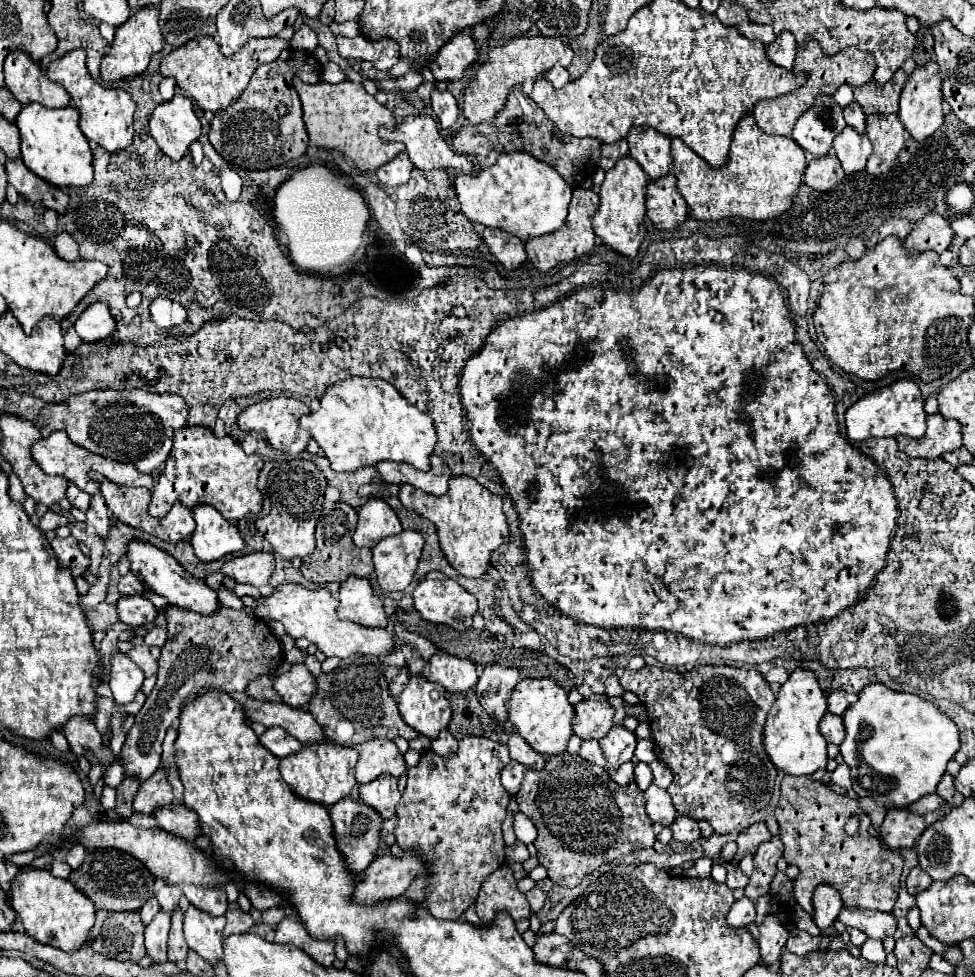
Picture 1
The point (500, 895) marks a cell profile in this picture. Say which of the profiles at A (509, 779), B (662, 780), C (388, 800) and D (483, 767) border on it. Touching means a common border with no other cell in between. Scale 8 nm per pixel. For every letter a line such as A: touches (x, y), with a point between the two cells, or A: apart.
A: apart
B: apart
C: apart
D: touches (486, 878)

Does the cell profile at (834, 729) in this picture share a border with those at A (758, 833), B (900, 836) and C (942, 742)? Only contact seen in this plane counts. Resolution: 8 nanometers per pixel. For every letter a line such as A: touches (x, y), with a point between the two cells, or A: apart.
A: apart
B: apart
C: touches (844, 729)

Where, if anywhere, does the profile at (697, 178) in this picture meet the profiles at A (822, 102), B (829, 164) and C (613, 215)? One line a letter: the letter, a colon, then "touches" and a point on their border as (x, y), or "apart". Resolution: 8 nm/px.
A: touches (800, 146)
B: touches (804, 170)
C: apart

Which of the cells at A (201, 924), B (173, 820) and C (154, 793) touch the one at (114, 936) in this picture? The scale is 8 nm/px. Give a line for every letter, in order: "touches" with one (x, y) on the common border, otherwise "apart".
A: apart
B: apart
C: apart

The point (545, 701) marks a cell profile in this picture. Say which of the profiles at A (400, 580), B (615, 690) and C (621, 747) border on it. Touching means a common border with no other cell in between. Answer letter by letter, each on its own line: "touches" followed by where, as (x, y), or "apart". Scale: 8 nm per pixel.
A: apart
B: apart
C: apart

